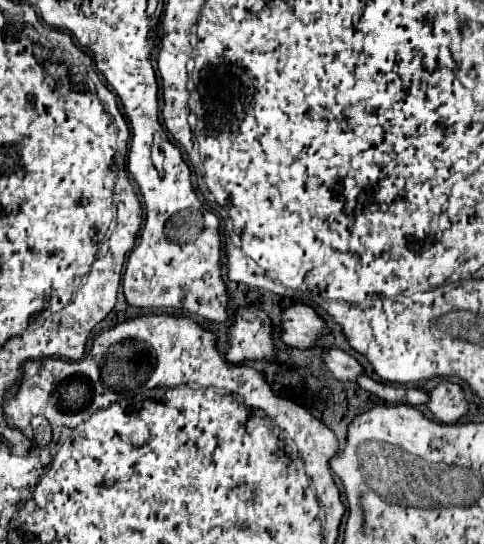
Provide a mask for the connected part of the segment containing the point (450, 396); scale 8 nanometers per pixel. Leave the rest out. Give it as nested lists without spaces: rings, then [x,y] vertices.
[[[440,380],[428,392],[426,408],[440,420],[440,422],[458,422],[468,412],[468,400],[458,384],[448,380]]]

